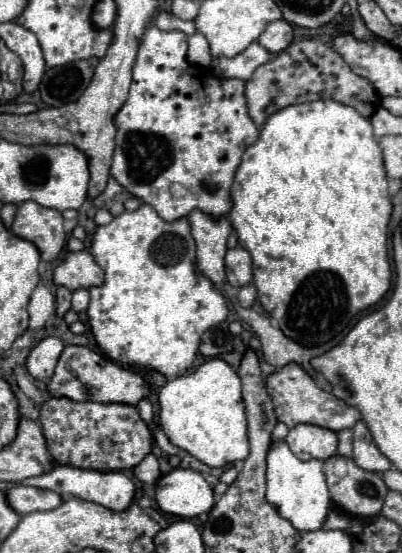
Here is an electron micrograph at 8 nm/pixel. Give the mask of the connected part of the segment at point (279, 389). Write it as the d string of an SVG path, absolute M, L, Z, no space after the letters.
M294 362L272 372L266 378L266 390L274 404L274 414L278 422L286 424L288 428L294 428L298 424L314 424L314 426L322 426L322 428L338 432L344 428L352 428L360 420L360 412L356 408L352 406L346 408L344 400L320 390L314 384L314 380L308 376L308 372L300 364L294 364Z

